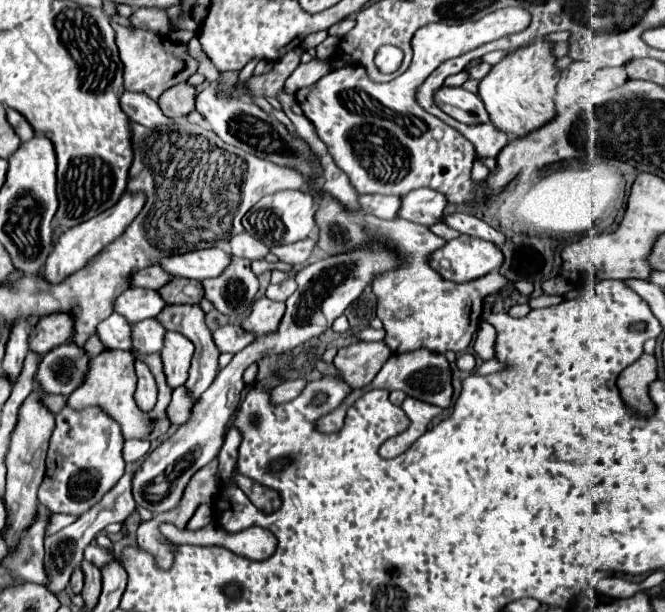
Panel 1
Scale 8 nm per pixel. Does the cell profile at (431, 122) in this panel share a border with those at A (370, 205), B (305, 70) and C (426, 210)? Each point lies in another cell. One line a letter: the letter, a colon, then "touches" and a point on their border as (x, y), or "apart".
A: touches (380, 194)
B: touches (314, 83)
C: touches (430, 188)

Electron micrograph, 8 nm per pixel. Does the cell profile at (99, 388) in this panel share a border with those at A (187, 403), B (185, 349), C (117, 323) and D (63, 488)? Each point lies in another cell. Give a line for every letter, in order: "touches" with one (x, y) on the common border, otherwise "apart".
A: touches (167, 407)
B: touches (163, 372)
C: touches (116, 348)
D: touches (104, 410)

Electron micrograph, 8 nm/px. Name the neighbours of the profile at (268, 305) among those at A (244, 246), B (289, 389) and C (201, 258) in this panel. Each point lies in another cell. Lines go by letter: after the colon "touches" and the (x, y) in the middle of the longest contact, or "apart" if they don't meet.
A: apart
B: apart
C: apart

